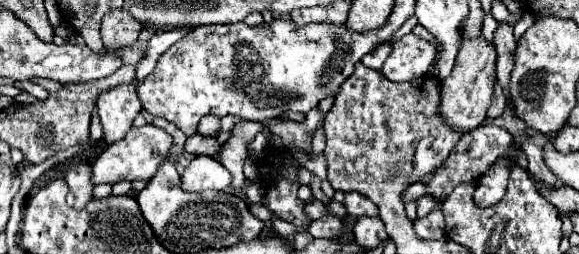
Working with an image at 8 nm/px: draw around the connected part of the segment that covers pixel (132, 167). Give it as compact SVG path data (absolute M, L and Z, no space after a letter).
M144 125L144 127L132 127L124 139L120 139L118 143L108 145L100 157L92 163L92 183L100 185L100 183L108 183L114 185L118 181L136 181L136 179L150 179L152 175L156 175L158 165L162 163L162 159L170 157L170 149L172 149L172 137L164 131L158 129L154 125Z

